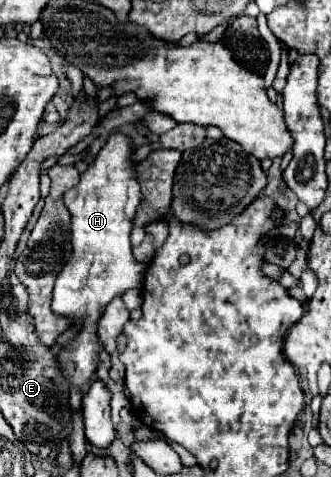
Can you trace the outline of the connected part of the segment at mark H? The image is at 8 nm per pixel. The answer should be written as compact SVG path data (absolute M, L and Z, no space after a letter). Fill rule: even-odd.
M114 133L88 171L80 175L80 183L64 193L64 203L72 213L72 257L56 279L52 309L58 315L72 317L74 323L82 321L76 339L58 353L62 373L66 373L68 381L78 389L88 387L98 367L102 343L96 335L96 325L102 309L106 309L116 295L144 285L146 265L138 263L130 251L132 219L142 201L140 185L134 177L136 165L130 161L132 153L132 141L122 133Z

